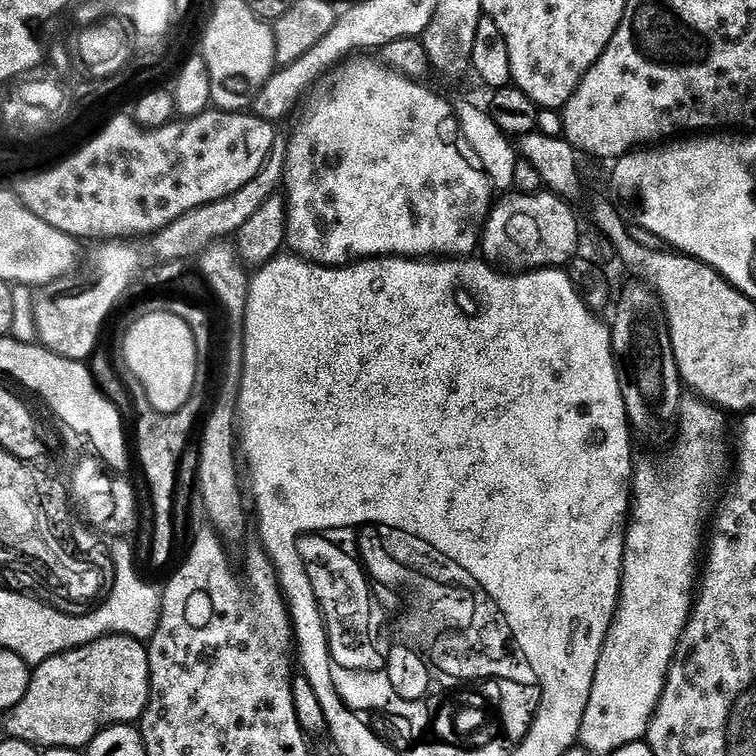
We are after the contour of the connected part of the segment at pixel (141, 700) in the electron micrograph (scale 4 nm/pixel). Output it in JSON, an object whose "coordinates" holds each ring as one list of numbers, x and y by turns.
{"coordinates":[[99,636,94,642,66,650,32,668,32,681,26,690,26,698,22,698,22,702,18,702,18,706,14,706,9,712,3,713,3,735,10,740,30,742,44,750,84,750,102,729,112,724,132,724,139,721,146,710,151,692,147,647,132,636]]}

